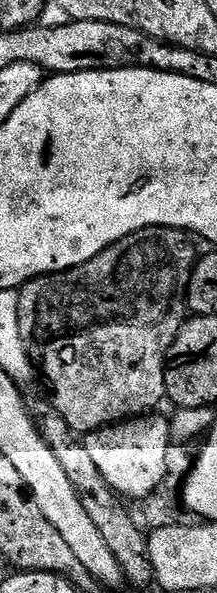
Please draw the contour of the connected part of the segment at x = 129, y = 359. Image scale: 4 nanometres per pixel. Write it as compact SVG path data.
M151 226L149 230L140 230L115 242L110 248L106 248L94 260L86 260L86 264L78 264L74 268L64 270L60 274L46 274L42 278L34 278L25 286L19 287L20 307L18 308L18 320L22 340L26 344L26 352L33 363L44 373L46 381L52 385L50 401L55 406L62 420L70 424L70 428L77 436L93 434L95 430L101 430L104 426L114 426L117 422L125 421L133 416L144 416L161 401L165 401L164 393L164 365L168 359L170 348L178 336L178 332L184 326L189 317L188 309L188 285L192 270L196 267L198 250L192 247L193 239L185 231L175 230L169 226Z

